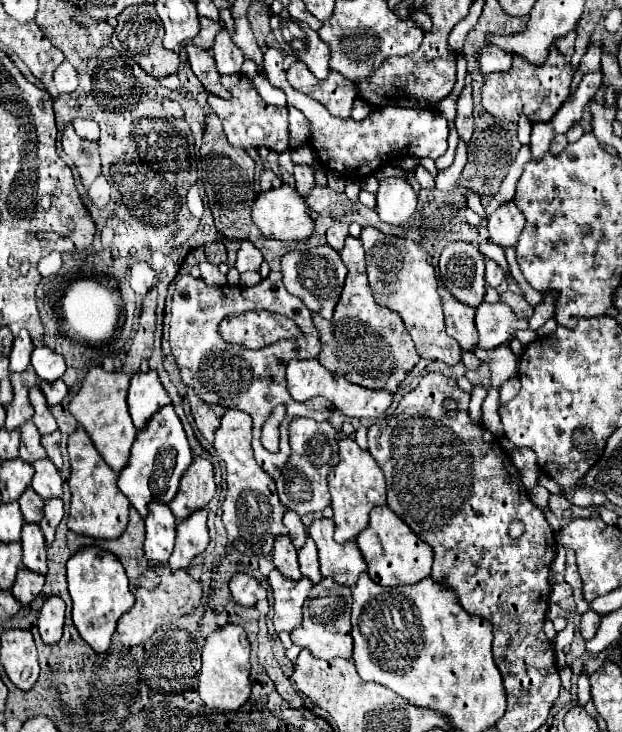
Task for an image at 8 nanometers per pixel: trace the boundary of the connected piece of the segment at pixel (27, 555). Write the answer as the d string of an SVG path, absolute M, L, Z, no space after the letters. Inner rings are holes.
M25 524L21 532L21 544L23 544L23 566L45 574L47 572L47 558L45 558L45 538L41 534L41 528L37 524Z

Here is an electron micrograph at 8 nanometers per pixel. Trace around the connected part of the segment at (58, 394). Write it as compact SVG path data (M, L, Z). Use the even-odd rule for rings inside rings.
M41 380L39 386L41 386L41 390L43 390L43 394L45 394L47 402L49 402L49 406L59 404L59 402L67 396L67 386L65 386L63 380L55 380L55 382L45 382L45 380Z

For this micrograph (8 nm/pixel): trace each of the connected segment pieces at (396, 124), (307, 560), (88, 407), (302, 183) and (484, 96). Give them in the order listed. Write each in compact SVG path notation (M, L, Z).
M269 48L265 50L265 76L267 80L283 90L287 94L289 106L295 106L297 110L303 112L311 126L311 146L317 152L321 164L329 170L339 172L345 178L363 178L369 174L375 174L383 164L401 158L401 156L427 156L437 160L439 156L445 154L447 150L447 120L439 112L431 110L413 110L413 108L399 108L399 106L387 106L373 110L365 120L357 122L353 118L335 118L331 116L323 104L317 100L305 96L303 92L297 92L295 88L289 86L283 70L283 56L279 50Z
M307 538L305 546L299 550L299 568L301 574L307 576L313 584L321 582L321 572L319 572L319 558L317 558L317 548L313 538Z
M91 366L81 390L69 404L69 412L77 418L77 422L87 430L95 448L101 452L103 460L115 470L121 472L127 466L131 446L137 436L137 428L127 410L127 390L131 376L123 372L107 372L101 366Z
M295 164L295 188L299 190L301 196L307 196L311 192L311 188L315 186L315 176L313 176L313 168L305 166L305 164Z
M553 46L547 56L547 62L539 68L519 56L513 56L513 66L509 72L497 72L497 74L487 76L483 92L481 92L481 102L487 112L491 112L493 116L503 118L503 120L517 122L517 118L521 114L525 114L531 118L531 122L547 122L569 98L571 80L573 80L571 64Z

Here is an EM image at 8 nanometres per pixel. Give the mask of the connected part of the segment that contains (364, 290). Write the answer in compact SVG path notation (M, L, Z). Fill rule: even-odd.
M347 236L345 248L339 252L345 266L349 268L345 288L341 294L341 300L335 308L333 320L325 320L319 314L313 314L315 326L321 334L323 350L317 356L317 360L329 368L329 372L339 374L347 378L353 384L359 384L363 388L371 390L391 390L395 392L399 384L405 380L405 376L415 368L419 362L419 354L415 352L413 340L403 324L403 320L387 310L381 308L373 296L367 282L365 272L365 252L361 240Z

